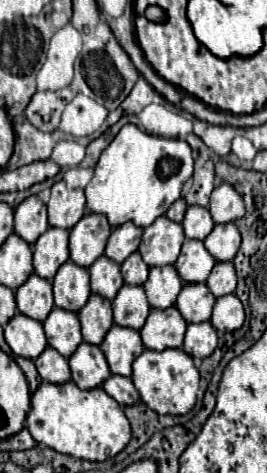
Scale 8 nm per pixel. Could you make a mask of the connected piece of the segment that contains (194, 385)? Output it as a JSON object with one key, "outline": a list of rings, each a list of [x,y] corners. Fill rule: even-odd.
{"outline":[[[144,350],[140,358],[132,364],[132,382],[140,392],[142,402],[158,414],[186,414],[196,404],[200,374],[194,360],[184,350]]]}

